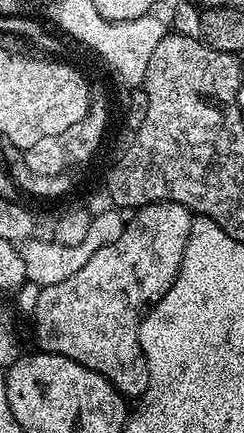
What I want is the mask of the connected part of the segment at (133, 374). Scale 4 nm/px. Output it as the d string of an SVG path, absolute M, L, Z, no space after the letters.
M151 202L148 206L139 207L135 211L133 218L129 217L124 224L122 236L118 236L118 240L114 240L114 244L106 244L106 248L98 248L98 252L94 252L94 256L90 256L90 260L86 260L86 264L82 264L82 268L78 268L78 272L74 272L74 276L70 276L66 280L60 281L58 284L50 284L43 287L39 291L40 294L36 298L36 307L32 310L32 322L36 325L36 342L41 351L45 354L57 354L58 356L66 356L70 360L74 360L78 364L82 364L86 368L98 372L102 376L106 376L106 380L110 380L110 384L114 384L114 388L124 395L125 399L138 400L146 392L146 388L150 384L150 376L152 373L148 370L148 365L144 359L144 353L140 347L140 321L145 314L156 305L158 300L162 300L162 296L166 296L166 292L174 284L174 280L180 271L182 264L182 256L186 252L186 240L190 236L190 228L192 227L193 213L187 210L182 204L177 202Z

